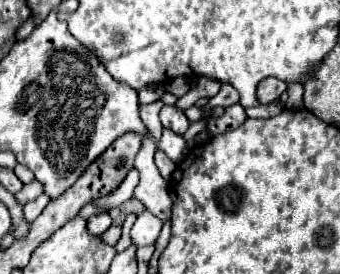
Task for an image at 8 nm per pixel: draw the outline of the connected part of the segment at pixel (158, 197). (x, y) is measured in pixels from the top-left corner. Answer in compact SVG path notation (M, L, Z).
M143 144L135 157L134 166L141 174L139 186L135 188L135 198L145 204L149 212L153 212L163 222L171 216L171 198L167 194L167 180L161 176L159 168L153 162L157 146L155 144Z

